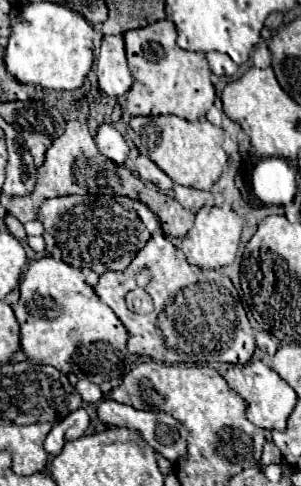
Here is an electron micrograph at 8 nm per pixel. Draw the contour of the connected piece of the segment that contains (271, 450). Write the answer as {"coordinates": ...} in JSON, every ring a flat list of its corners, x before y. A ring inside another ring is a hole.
{"coordinates":[[268,441,264,445,264,453,262,453,262,459,260,459,260,467,266,467,270,463,282,463,282,453,280,453,280,449,272,441]]}

